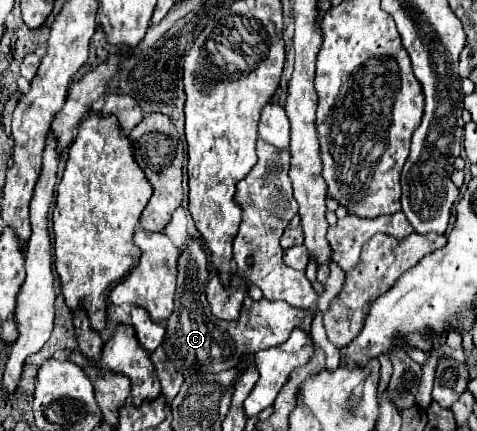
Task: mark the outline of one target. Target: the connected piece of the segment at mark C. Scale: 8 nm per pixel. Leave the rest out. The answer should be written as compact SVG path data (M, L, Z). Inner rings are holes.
M188 238L188 244L178 258L176 308L168 318L168 336L164 340L164 350L168 352L168 358L172 360L172 364L180 374L188 376L194 374L196 370L204 372L230 370L238 366L244 356L286 342L292 328L304 328L304 332L310 334L312 316L316 316L316 312L300 312L288 306L286 302L268 302L266 298L252 300L250 296L246 296L246 300L242 302L242 316L236 322L216 320L208 310L204 294L206 278L208 278L208 256L202 250L202 242Z

